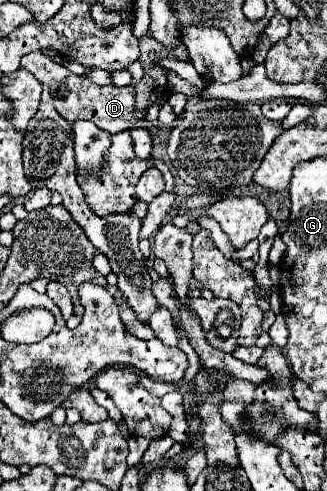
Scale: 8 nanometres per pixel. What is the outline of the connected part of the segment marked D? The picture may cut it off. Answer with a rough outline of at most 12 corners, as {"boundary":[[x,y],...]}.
{"boundary":[[41,52],[21,58],[41,102],[109,134],[147,116],[133,86],[99,86]]}

